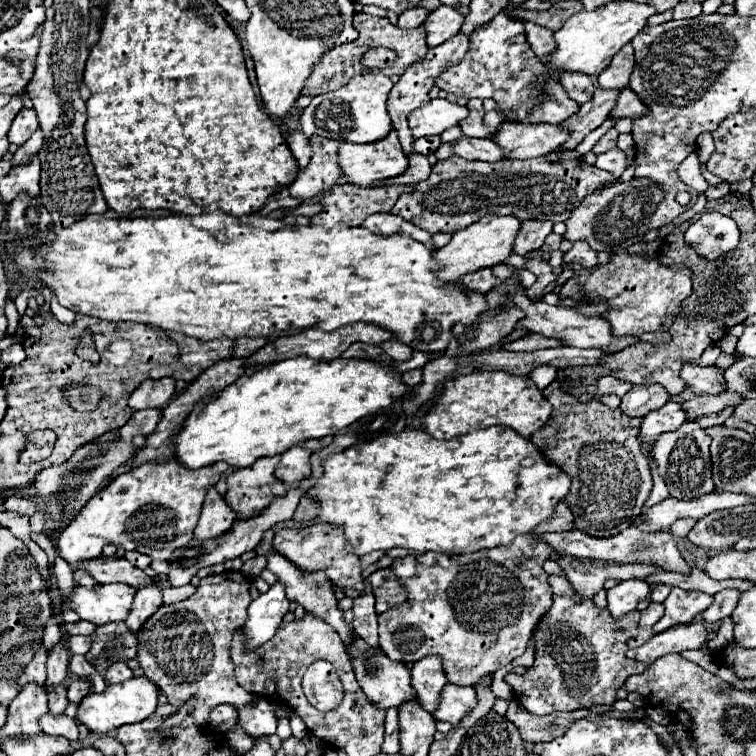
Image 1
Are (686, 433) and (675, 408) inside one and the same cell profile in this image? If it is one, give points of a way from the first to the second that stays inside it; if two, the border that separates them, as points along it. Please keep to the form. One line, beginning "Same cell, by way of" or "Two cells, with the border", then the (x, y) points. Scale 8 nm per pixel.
Two cells, with the border (650, 451), (661, 434), (665, 434), (666, 431), (676, 430), (688, 419)

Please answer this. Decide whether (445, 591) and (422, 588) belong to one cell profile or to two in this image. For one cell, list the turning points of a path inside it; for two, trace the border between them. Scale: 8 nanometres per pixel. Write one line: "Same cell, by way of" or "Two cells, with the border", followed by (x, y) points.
Same cell, by way of (432, 591)

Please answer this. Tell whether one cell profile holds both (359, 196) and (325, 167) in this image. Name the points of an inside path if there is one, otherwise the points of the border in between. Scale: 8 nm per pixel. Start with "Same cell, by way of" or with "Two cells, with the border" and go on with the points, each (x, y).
Two cells, with the border (318, 200), (321, 196), (323, 196), (325, 192), (327, 192), (327, 190), (330, 190), (332, 187), (334, 187), (334, 185), (337, 185), (340, 182)

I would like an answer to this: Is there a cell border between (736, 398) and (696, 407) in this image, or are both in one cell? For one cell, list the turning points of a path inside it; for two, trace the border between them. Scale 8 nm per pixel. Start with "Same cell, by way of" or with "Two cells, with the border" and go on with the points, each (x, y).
Same cell, by way of (716, 402)

